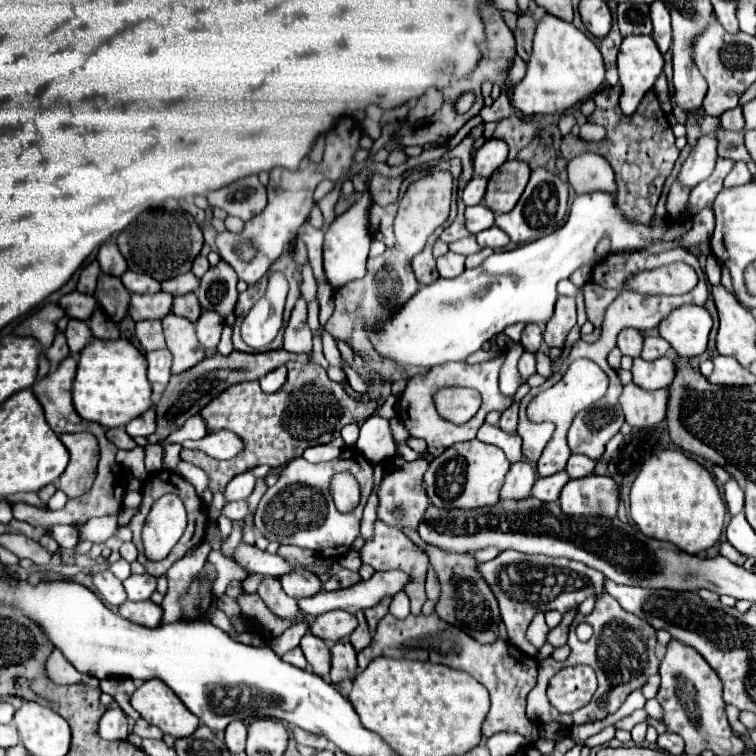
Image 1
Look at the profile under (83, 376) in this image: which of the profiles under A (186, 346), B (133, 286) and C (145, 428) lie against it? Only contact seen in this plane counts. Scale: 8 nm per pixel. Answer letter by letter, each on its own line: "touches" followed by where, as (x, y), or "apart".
A: apart
B: apart
C: touches (138, 415)

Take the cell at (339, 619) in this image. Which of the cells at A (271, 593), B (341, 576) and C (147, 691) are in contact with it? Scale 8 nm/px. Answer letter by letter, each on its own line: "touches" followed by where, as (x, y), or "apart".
A: apart
B: apart
C: apart

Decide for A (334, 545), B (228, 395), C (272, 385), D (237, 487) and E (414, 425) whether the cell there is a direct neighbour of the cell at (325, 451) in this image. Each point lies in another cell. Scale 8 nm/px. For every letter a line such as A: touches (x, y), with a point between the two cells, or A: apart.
A: touches (318, 462)
B: touches (319, 444)
C: apart
D: apart
E: apart

